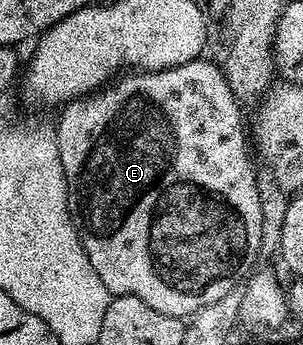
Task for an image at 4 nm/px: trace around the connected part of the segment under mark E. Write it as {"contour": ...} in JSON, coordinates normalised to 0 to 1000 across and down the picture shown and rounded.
{"contour":[[[677,171],[604,180],[591,191],[541,197],[521,209],[452,203],[436,214],[403,217],[290,278],[224,293],[205,310],[215,316],[205,319],[188,359],[182,357],[188,432],[228,542],[228,609],[241,617],[254,667],[267,678],[267,707],[281,719],[287,748],[300,771],[314,771],[314,794],[327,794],[340,829],[353,829],[373,858],[472,864],[472,875],[485,875],[485,887],[505,890],[508,899],[601,922],[634,919],[640,904],[696,875],[723,875],[736,852],[772,843],[838,786],[835,762],[861,742],[868,678],[868,617],[855,609],[848,536],[855,499],[851,490],[835,490],[835,475],[822,467],[828,429],[815,414],[812,362],[809,371],[795,362],[799,304],[762,261],[739,206]]]}

